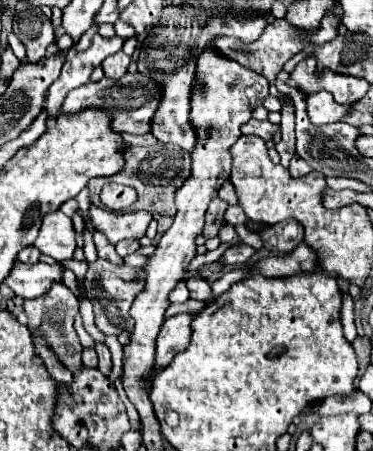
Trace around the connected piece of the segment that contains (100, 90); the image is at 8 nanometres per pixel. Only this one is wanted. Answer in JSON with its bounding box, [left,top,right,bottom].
[61,74,159,134]

